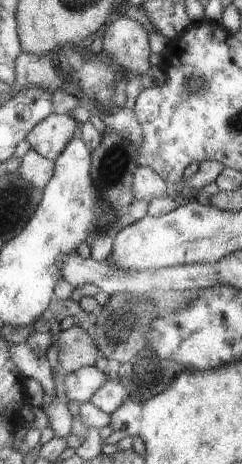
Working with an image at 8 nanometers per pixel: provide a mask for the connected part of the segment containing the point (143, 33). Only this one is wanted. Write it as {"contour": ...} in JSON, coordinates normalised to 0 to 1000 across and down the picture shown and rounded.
{"contour":[[[521,34],[492,39],[438,63],[430,99],[421,119],[442,119],[459,131],[483,140],[500,140],[521,153],[554,153],[558,157],[599,157],[620,144],[620,88],[616,71],[599,60]]]}

